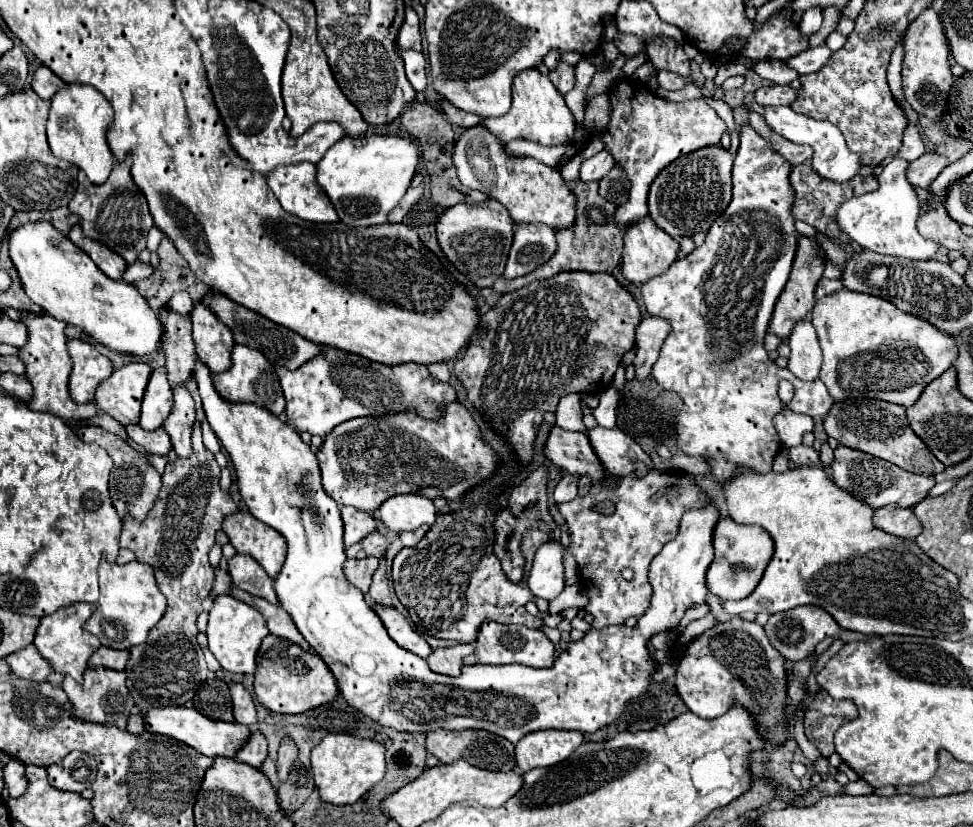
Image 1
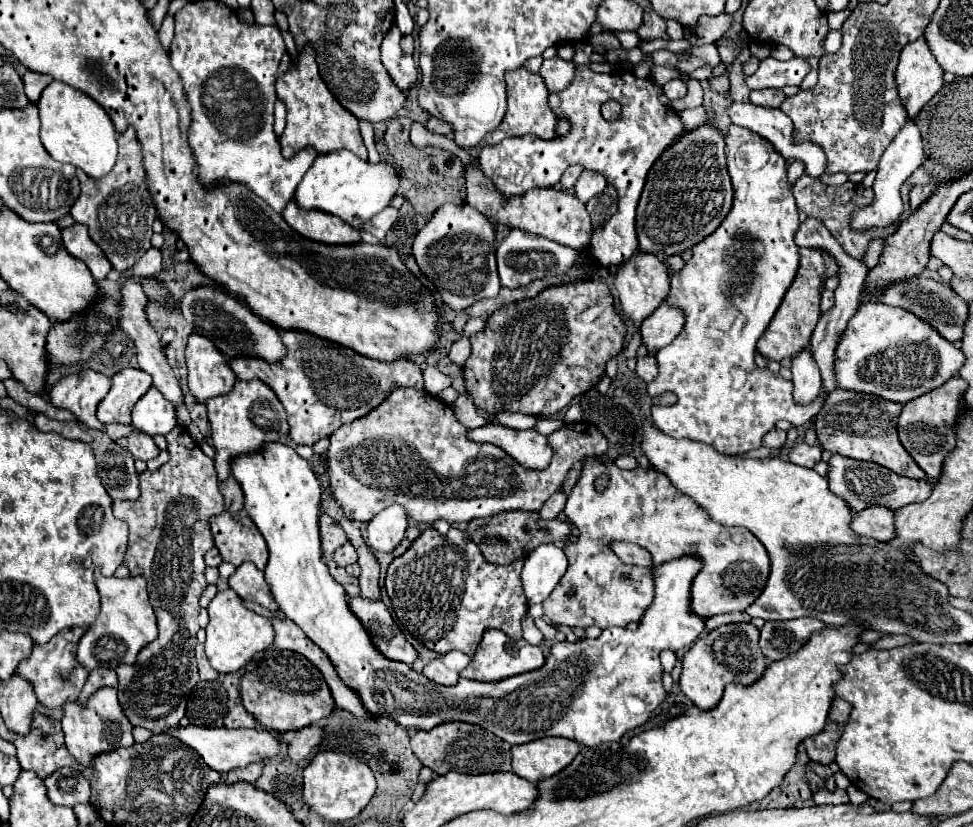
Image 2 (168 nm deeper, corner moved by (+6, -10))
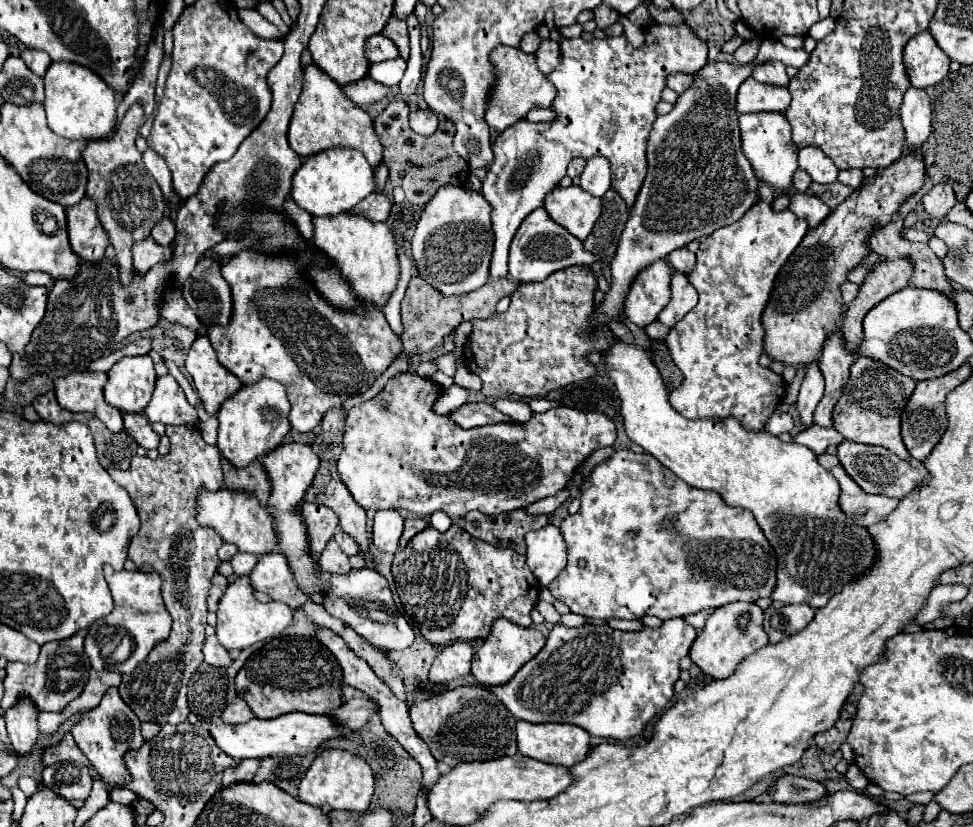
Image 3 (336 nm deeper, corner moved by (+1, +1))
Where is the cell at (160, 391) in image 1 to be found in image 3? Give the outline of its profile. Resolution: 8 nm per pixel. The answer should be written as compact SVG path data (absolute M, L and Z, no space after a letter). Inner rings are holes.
M172 375L158 377L144 415L150 421L160 421L164 425L194 425L198 421L196 409L188 405L180 385Z

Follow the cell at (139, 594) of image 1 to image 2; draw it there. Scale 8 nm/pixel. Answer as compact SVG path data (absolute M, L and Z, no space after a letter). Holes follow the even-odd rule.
M97 576L97 588L101 594L101 614L79 642L79 664L83 664L87 672L95 668L115 670L119 664L135 664L139 650L157 638L157 620L149 604L147 582L143 576L123 580L115 576Z

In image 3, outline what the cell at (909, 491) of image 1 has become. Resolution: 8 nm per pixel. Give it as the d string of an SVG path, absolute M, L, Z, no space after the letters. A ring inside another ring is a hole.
M842 441L838 445L836 455L838 455L844 471L854 479L854 483L864 493L880 493L880 495L886 495L886 497L902 499L910 491L914 491L928 477L928 469L924 467L924 463L920 463L916 459L902 461L892 451L888 451L884 447L876 447L876 445L862 445L862 443L852 443L852 441Z

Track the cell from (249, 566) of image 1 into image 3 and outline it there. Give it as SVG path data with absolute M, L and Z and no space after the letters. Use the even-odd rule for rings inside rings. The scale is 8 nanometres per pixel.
M264 553L258 557L256 567L248 573L248 579L252 583L254 591L268 593L272 599L282 601L290 607L296 607L296 585L292 581L292 575L288 573L288 563L280 553Z

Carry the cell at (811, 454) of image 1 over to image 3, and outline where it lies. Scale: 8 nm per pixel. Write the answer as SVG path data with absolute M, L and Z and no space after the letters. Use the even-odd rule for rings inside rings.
M810 425L808 429L800 431L794 437L794 441L800 445L806 445L810 451L820 455L826 451L828 445L840 445L844 441L844 437L840 433L836 433L836 429L824 429L818 425Z

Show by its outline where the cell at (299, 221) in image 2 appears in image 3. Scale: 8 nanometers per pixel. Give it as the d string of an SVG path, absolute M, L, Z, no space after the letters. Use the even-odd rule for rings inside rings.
M342 211L338 215L312 217L312 225L314 225L312 243L340 265L340 271L344 273L344 277L350 279L360 299L382 309L392 291L396 289L400 275L394 237L386 223L374 223L360 213Z

